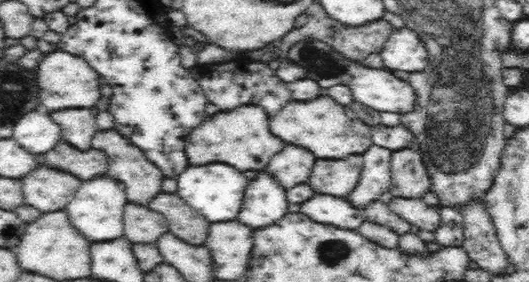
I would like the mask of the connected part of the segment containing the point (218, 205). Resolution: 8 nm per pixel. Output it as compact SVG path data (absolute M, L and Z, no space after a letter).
M210 163L204 167L188 167L178 177L178 195L196 209L210 223L236 220L238 211L242 209L242 199L246 191L248 179L239 169L227 163Z

